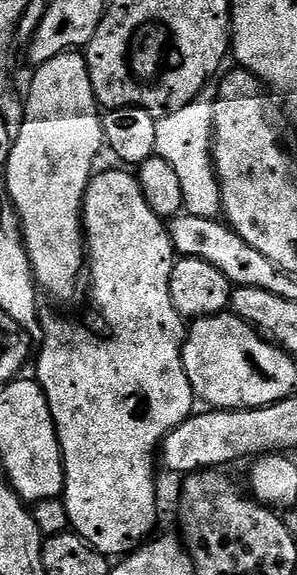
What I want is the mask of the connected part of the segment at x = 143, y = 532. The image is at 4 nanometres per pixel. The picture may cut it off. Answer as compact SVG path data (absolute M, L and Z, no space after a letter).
M104 170L93 177L88 185L88 191L84 197L84 232L86 235L86 250L90 255L90 274L92 270L92 298L96 306L104 310L104 322L108 325L109 338L99 338L88 326L80 322L71 322L68 318L48 318L44 322L44 339L40 342L40 359L36 362L35 377L40 387L46 392L46 400L50 404L50 412L54 420L56 435L60 441L60 455L64 457L64 493L62 501L68 513L68 525L80 538L84 538L96 549L99 554L113 556L127 556L140 549L144 545L148 534L156 526L156 466L158 470L158 447L163 443L165 436L171 430L178 428L186 419L194 413L194 395L192 385L186 376L184 367L184 347L182 335L186 326L179 312L174 308L170 300L170 272L172 265L178 257L172 247L169 227L165 219L160 218L154 208L146 200L146 196L140 187L139 177L135 173L124 170Z

